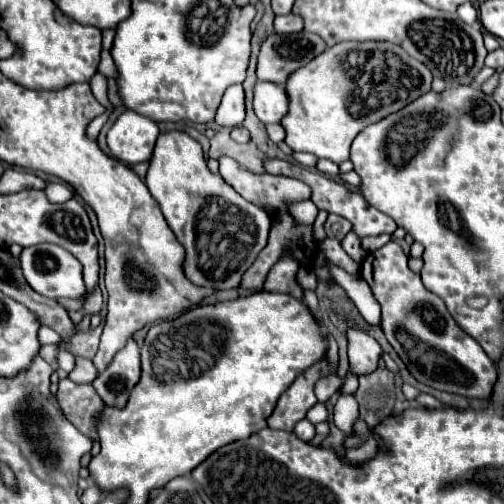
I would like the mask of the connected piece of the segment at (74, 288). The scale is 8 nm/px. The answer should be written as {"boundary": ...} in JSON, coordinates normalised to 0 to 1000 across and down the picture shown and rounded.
{"boundary":[[[81,482],[65,490],[50,490],[38,506],[38,522],[54,562],[77,581],[97,593],[113,589],[161,589],[169,581],[169,562],[161,546],[161,522],[125,490],[105,482]]]}

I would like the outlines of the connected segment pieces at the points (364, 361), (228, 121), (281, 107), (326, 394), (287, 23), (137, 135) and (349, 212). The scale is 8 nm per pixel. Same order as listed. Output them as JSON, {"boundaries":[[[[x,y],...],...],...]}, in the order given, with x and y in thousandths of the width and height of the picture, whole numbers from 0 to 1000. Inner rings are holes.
{"boundaries":[[[[708,649],[688,653],[688,681],[692,681],[692,720],[696,720],[692,736],[708,744],[744,736],[752,704],[756,704],[752,681]]],[[[462,169],[446,181],[438,208],[431,216],[431,232],[427,244],[431,248],[450,248],[450,252],[466,252],[478,248],[478,240],[486,236],[486,204],[482,204],[486,188],[482,188],[482,173],[478,169]]],[[[510,165],[502,181],[502,220],[522,244],[554,244],[569,224],[569,188],[546,165]]],[[[653,746],[635,752],[625,764],[625,784],[631,798],[647,798],[679,766],[685,756],[673,746]]],[[[573,26],[565,34],[546,34],[546,62],[550,65],[593,65],[601,58],[601,34]]],[[[248,220],[212,260],[212,288],[228,315],[268,327],[296,319],[312,268],[315,252],[308,240],[288,236],[268,220]]],[[[526,315],[522,331],[526,331],[530,343],[542,343],[542,347],[569,347],[569,351],[585,351],[585,355],[597,355],[601,363],[609,363],[609,367],[617,371],[617,379],[621,379],[617,395],[621,395],[621,403],[629,407],[629,415],[641,415],[641,419],[649,419],[649,423],[669,423],[669,427],[692,435],[692,438],[700,442],[700,462],[704,462],[712,474],[720,474],[720,470],[740,470],[740,466],[756,466],[756,462],[780,466],[780,458],[788,454],[784,438],[780,438],[772,427],[764,427],[764,423],[740,415],[740,411],[720,395],[720,387],[716,387],[712,379],[692,379],[685,367],[673,367],[673,363],[665,363],[661,355],[653,355],[653,351],[637,347],[637,343],[617,343],[617,339],[609,339],[605,331],[593,331],[593,327],[581,327],[581,323],[573,323],[573,319],[558,319],[558,315]]]]}

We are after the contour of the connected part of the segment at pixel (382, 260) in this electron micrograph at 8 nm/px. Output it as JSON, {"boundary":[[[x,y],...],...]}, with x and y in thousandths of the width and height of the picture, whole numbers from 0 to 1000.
{"boundary":[[[772,478],[720,514],[716,550],[732,562],[756,605],[756,653],[768,677],[827,756],[919,788],[962,792],[974,784],[974,768],[986,752],[978,712],[942,673],[907,649],[883,601],[843,573],[831,542],[812,534],[808,506],[784,478]]]}

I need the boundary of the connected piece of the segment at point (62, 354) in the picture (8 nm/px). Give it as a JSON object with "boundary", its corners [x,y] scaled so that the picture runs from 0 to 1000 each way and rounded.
{"boundary":[[[113,685],[113,688],[121,688],[117,696],[113,696],[113,724],[125,732],[125,736],[141,736],[145,728],[149,728],[149,712],[145,712],[145,704],[125,688],[125,685]]]}

